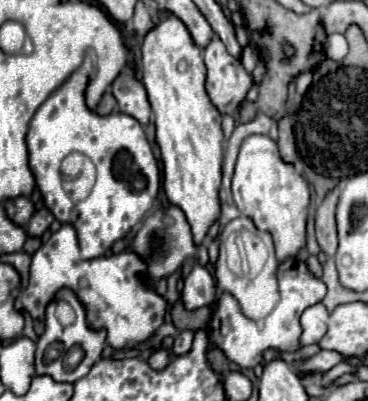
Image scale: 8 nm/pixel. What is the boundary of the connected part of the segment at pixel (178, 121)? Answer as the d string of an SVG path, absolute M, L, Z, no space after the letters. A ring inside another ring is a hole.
M162 16L156 28L146 34L142 46L142 82L154 112L156 142L164 164L164 192L172 204L184 210L192 226L194 244L200 246L210 226L220 218L218 190L224 160L222 116L206 96L202 52L194 46L190 32L176 16Z

